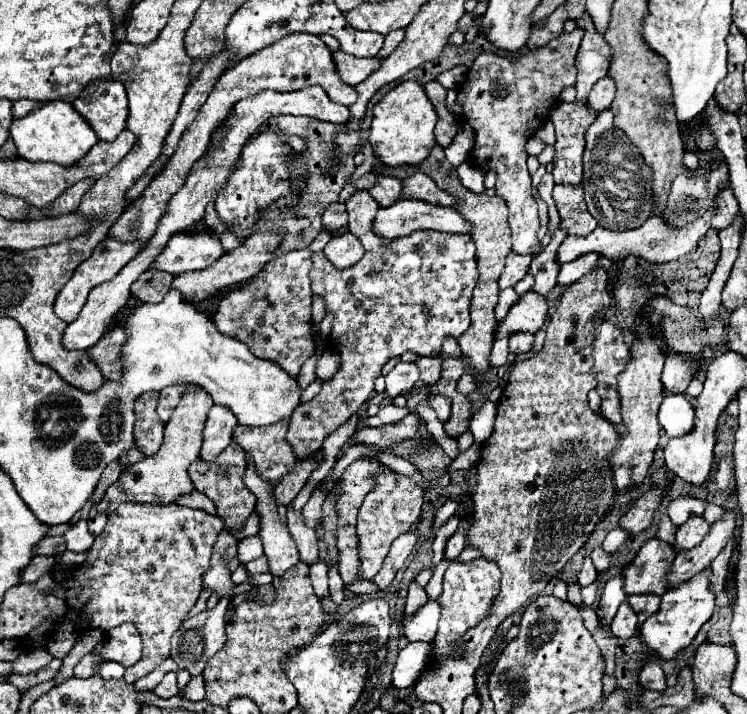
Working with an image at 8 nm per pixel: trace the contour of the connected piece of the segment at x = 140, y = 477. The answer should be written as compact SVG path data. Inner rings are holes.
M196 385L188 393L184 393L182 401L174 409L172 419L166 423L164 441L162 441L158 453L146 457L144 461L130 465L120 475L120 479L108 487L104 499L98 503L98 511L108 515L114 509L118 509L120 503L126 503L126 501L130 501L130 503L150 503L150 505L168 505L168 503L174 503L176 497L190 493L194 487L192 487L192 481L190 481L186 471L188 471L190 463L200 457L202 429L204 429L204 421L206 421L212 405L214 403L212 403L210 395Z

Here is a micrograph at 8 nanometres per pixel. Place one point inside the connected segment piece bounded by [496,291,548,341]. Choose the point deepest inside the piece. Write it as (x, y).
(528, 314)

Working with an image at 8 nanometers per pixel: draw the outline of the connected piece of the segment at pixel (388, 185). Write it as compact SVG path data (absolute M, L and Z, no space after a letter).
M380 175L378 181L368 189L368 193L378 201L380 207L390 207L400 199L402 183L396 177L386 177Z

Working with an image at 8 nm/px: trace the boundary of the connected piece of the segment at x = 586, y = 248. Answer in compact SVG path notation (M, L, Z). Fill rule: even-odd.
M720 163L716 169L700 169L702 175L706 175L708 179L708 189L710 189L710 199L712 199L712 205L710 209L706 211L706 215L698 217L694 223L686 223L684 227L676 229L672 225L666 225L666 221L660 217L660 215L652 215L642 227L638 229L632 229L632 231L620 231L620 233L614 233L614 231L608 231L608 229L602 229L602 227L596 227L590 235L586 237L576 237L576 235L568 235L564 241L562 241L562 247L558 249L556 257L558 257L558 263L568 263L568 261L574 261L586 253L602 253L606 259L610 261L620 261L620 259L626 259L626 257L642 257L644 261L648 263L668 263L668 261L674 261L674 259L680 259L682 255L686 255L688 251L692 251L696 247L696 243L700 241L700 237L706 235L706 231L710 229L710 219L712 219L712 213L714 213L714 197L716 193L720 191L720 187L726 183L728 179L728 165L726 163Z

